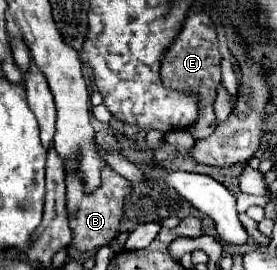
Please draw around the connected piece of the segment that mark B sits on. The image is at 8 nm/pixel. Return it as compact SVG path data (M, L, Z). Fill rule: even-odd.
M73 165L65 167L67 177L67 211L69 211L69 227L73 231L73 247L79 251L89 251L93 247L101 247L111 243L111 239L117 235L119 221L125 217L123 211L123 199L131 191L131 183L125 177L119 177L115 171L107 171L101 175L101 187L93 195L83 195L79 175L73 171Z

